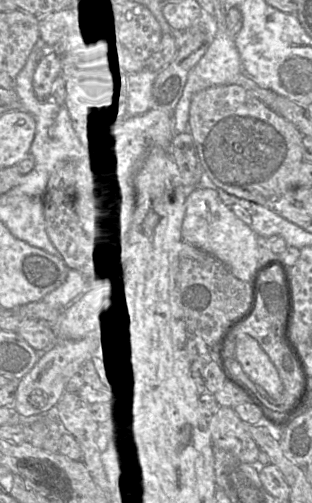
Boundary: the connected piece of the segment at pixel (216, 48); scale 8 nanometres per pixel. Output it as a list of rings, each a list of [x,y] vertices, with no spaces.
[[[221,29],[216,31],[206,53],[190,73],[200,74],[200,78],[202,76],[203,82],[198,84],[199,91],[216,85],[237,84],[270,108],[278,97],[277,93],[260,87],[245,74],[234,37]]]

